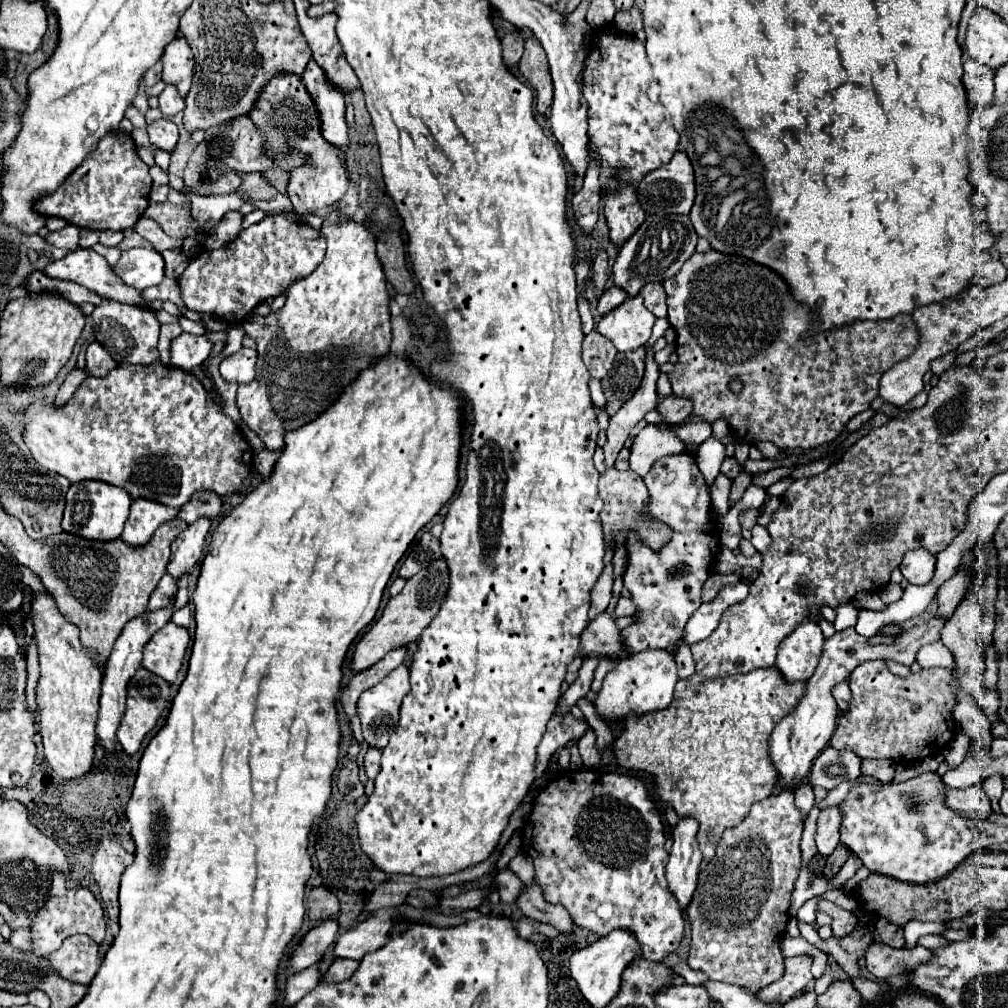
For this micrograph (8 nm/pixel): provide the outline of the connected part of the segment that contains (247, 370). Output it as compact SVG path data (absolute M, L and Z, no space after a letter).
M242 347L220 363L220 375L230 383L250 383L256 375L256 351Z

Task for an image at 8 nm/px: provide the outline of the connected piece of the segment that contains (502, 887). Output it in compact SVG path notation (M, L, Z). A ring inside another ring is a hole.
M508 869L500 871L496 875L496 883L498 883L498 893L500 893L502 903L514 903L520 897L522 889L524 889L522 881Z

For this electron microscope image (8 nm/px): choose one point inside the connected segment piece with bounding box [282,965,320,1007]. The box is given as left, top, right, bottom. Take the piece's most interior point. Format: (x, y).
(297, 986)

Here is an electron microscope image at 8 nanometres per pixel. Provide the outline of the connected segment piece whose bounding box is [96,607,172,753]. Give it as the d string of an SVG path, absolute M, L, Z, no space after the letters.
M166 607L164 611L146 611L144 615L132 619L128 627L120 633L120 637L114 643L112 655L104 669L104 681L102 681L102 695L100 695L100 711L98 711L98 725L96 725L96 737L106 753L116 751L116 731L120 727L120 721L126 711L126 687L130 679L136 675L136 671L142 667L142 649L150 641L150 637L164 627L172 617L172 607Z

